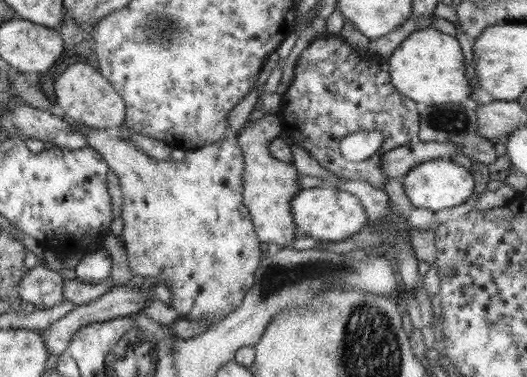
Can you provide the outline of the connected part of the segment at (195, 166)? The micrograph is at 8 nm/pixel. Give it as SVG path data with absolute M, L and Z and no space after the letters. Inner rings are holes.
M72 123L72 125L77 125L77 128L81 128L81 129L82 129L82 132L83 132L83 133L84 133L84 134L85 134L85 135L86 135L86 138L87 138L87 143L88 143L88 144L89 144L89 146L90 146L90 147L92 147L92 148L93 148L93 149L94 149L94 150L96 150L96 151L98 151L98 152L99 152L99 153L100 153L100 154L101 154L101 157L102 157L102 158L103 158L103 159L104 159L104 160L105 160L105 161L106 161L106 162L107 162L107 165L108 165L108 166L109 166L109 170L112 170L112 172L114 172L114 174L117 174L117 176L118 176L118 180L119 180L119 181L120 181L120 186L121 186L121 190L122 190L122 194L123 194L123 202L122 202L122 208L121 208L121 216L120 216L120 217L121 217L121 219L122 219L122 220L123 220L123 229L122 229L122 232L121 232L121 236L120 236L120 239L121 239L121 241L122 241L122 242L123 242L123 243L124 243L124 244L123 244L123 246L124 246L124 248L125 248L125 249L126 249L126 256L127 256L127 259L128 259L128 266L129 266L129 267L130 267L130 270L131 270L131 273L132 273L132 274L133 274L133 275L140 275L140 276L143 276L143 277L145 277L145 276L154 276L154 278L160 278L160 280L161 280L161 282L160 282L160 287L161 287L161 291L162 291L162 293L163 293L163 297L164 297L164 298L165 298L165 299L166 299L166 301L168 301L168 303L169 303L169 305L170 305L170 307L172 307L172 310L176 310L176 312L178 312L178 316L179 316L179 318L180 318L180 319L184 319L184 320L190 320L190 322L200 322L200 320L206 320L206 322L208 322L208 326L213 326L213 324L214 324L214 323L215 323L215 322L220 322L220 320L224 320L224 318L226 318L226 316L230 316L230 314L232 314L232 312L234 312L234 310L238 310L238 307L240 307L240 304L242 304L242 302L243 302L243 300L244 300L244 296L246 296L246 292L249 292L249 290L250 290L250 288L251 288L251 287L252 287L252 286L253 286L253 285L254 285L254 279L255 279L255 278L256 278L256 275L255 275L255 272L256 272L256 271L257 271L257 270L258 270L258 267L259 267L259 264L260 264L260 263L261 263L261 260L262 260L262 259L263 259L263 257L264 257L264 255L265 255L265 254L264 254L264 252L263 252L263 251L262 251L262 250L261 250L261 249L260 249L260 243L261 243L261 242L260 242L260 241L259 241L259 240L258 240L258 238L257 238L257 236L256 236L256 233L255 233L255 230L254 230L254 225L253 225L253 222L252 222L252 219L251 219L251 216L250 216L250 214L249 214L249 211L248 211L248 210L247 210L247 208L246 208L246 207L245 207L245 206L244 206L244 203L243 203L243 202L242 202L242 200L243 200L243 196L242 196L242 184L243 184L243 164L244 164L244 159L243 159L243 154L242 154L242 149L241 149L241 147L240 147L240 146L239 146L239 144L238 144L238 141L237 141L237 135L236 135L236 134L231 134L231 133L228 133L228 134L227 134L227 135L226 135L226 136L225 136L225 137L224 137L224 138L223 138L223 139L222 139L222 140L220 140L220 141L216 141L216 142L215 142L215 143L208 143L208 144L206 144L206 145L204 145L204 146L203 146L203 147L200 147L200 148L198 148L198 149L194 149L194 150L193 150L193 151L186 151L186 153L185 153L185 158L184 158L184 160L183 160L183 161L176 161L176 160L174 160L174 159L172 159L172 158L169 158L169 159L168 159L168 160L156 160L156 159L155 159L155 158L154 158L154 157L151 157L151 156L148 156L148 155L147 155L147 154L146 154L146 153L145 153L145 152L142 152L142 151L141 151L141 150L140 150L140 149L139 149L139 148L138 148L138 147L137 147L137 146L136 146L136 145L135 145L135 144L134 144L134 143L133 143L133 142L132 142L132 141L126 141L126 140L124 140L124 139L122 139L122 138L120 138L120 137L115 137L115 136L111 136L111 135L110 135L110 134L108 134L108 132L106 132L106 129L96 129L96 128L94 128L94 129L93 129L93 128L92 128L92 127L90 127L90 126L88 126L88 127L86 127L86 126L84 126L84 125L78 125L78 124L76 124L76 123Z

